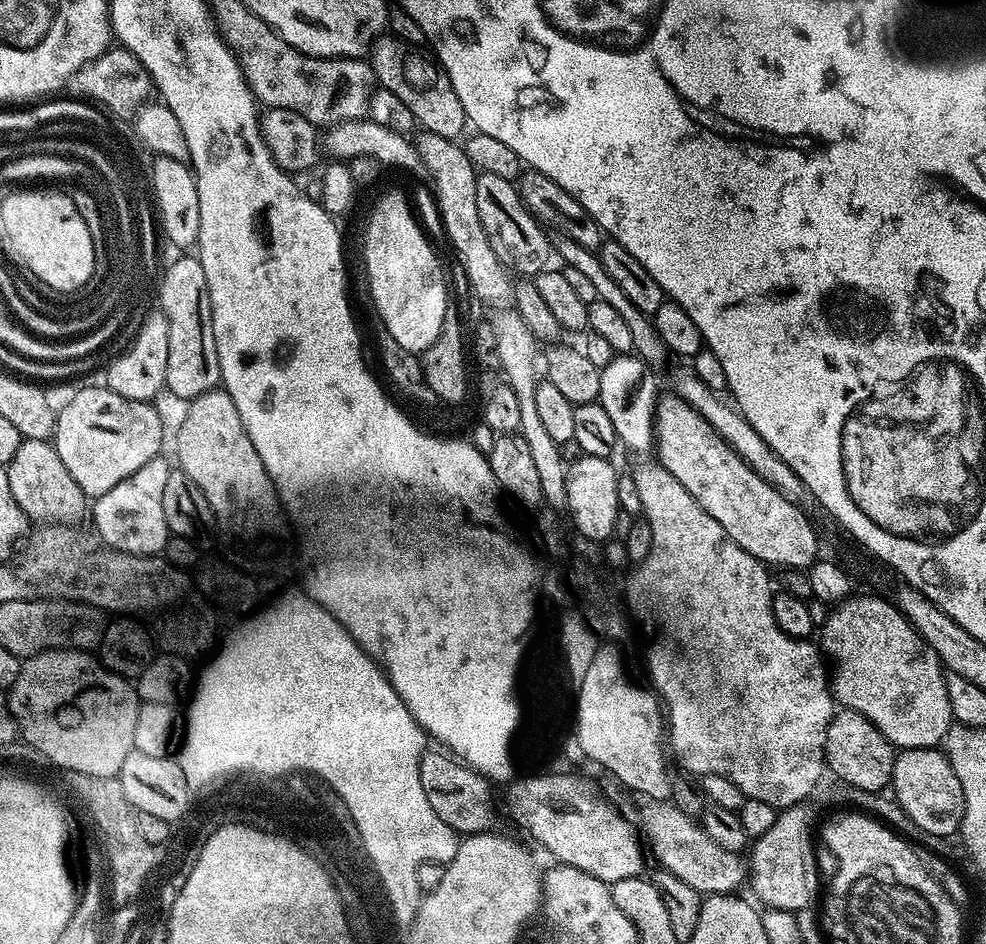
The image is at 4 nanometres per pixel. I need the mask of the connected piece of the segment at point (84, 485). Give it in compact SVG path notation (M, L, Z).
M106 386L80 388L56 412L54 445L58 457L70 476L84 491L85 497L106 494L114 486L138 470L161 451L164 424L156 413L155 403L122 398Z

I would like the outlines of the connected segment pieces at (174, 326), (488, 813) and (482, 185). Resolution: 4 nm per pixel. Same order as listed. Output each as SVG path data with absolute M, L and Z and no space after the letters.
M180 254L158 280L160 290L159 311L166 314L166 322L170 322L170 355L166 357L166 388L173 392L181 402L192 400L217 387L220 384L220 367L218 366L218 350L214 342L214 326L212 325L212 307L208 287L206 286L206 270L202 270L199 259L192 254Z
M425 751L420 758L420 781L422 790L426 790L426 798L430 806L434 806L434 814L442 818L458 834L475 834L489 831L492 824L492 792L487 776L469 768L455 755L447 751Z
M485 172L477 175L476 185L478 186L478 218L482 218L482 230L486 230L486 238L490 238L490 247L494 250L494 254L498 254L498 258L504 263L509 273L521 272L519 274L521 277L532 278L537 272L545 271L549 267L548 248L550 252L550 240L548 244L547 236L549 233L529 212L520 196L519 187L506 178L498 178L498 174L486 174Z

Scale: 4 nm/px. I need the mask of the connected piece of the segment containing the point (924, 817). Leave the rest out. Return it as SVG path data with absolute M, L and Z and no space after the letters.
M939 747L897 751L890 788L896 791L901 810L922 831L932 836L952 836L961 831L964 822L962 782L958 782L958 774L954 774L951 762Z

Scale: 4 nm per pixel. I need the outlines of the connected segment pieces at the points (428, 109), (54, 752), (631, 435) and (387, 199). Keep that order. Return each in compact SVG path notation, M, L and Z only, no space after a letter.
M391 34L382 36L370 53L376 84L395 94L409 108L410 114L414 114L417 125L423 131L433 132L447 140L456 140L465 135L468 116L462 110L462 102L458 102L458 94L454 94L454 86L450 86L443 71L433 61L432 65L424 54Z
M49 650L40 652L36 656L29 656L21 663L18 678L13 682L12 687L7 689L6 695L8 705L12 711L12 716L16 719L16 727L19 735L25 744L29 744L34 750L41 752L43 759L52 764L57 764L57 769L81 771L82 774L93 775L96 778L106 778L107 776L119 777L122 770L122 762L134 751L134 729L138 723L138 710L141 706L141 699L136 695L135 687L119 672L113 672L111 668L105 666L99 659L96 660L84 650Z
M618 354L606 367L601 368L602 390L599 404L614 422L617 441L632 452L653 451L656 435L656 409L661 395L660 384L653 369L635 354Z
M388 192L373 206L368 225L364 228L364 268L368 271L368 292L376 303L382 328L392 334L400 346L415 354L425 352L439 339L446 308L450 303L446 272L440 269L440 260L428 242L429 237L414 215L413 205L407 195L404 197L400 192Z

